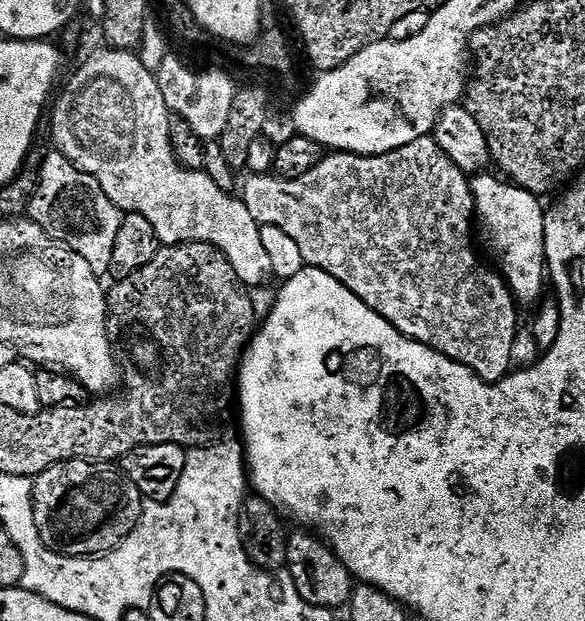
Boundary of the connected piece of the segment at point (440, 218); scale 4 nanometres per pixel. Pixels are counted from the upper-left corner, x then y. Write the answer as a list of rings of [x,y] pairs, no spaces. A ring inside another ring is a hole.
[[[434,136],[422,137],[397,151],[389,151],[385,155],[376,157],[362,157],[356,153],[331,151],[319,160],[308,173],[294,179],[284,179],[278,175],[251,175],[246,179],[248,181],[244,185],[242,182],[241,185],[241,199],[245,203],[245,207],[249,207],[249,215],[253,215],[253,219],[259,226],[268,225],[285,231],[297,243],[298,250],[303,256],[304,266],[320,269],[333,275],[333,279],[337,279],[345,287],[349,287],[349,291],[353,291],[353,295],[357,295],[357,299],[361,299],[370,309],[377,311],[377,315],[384,317],[398,333],[469,367],[481,380],[494,383],[512,372],[510,355],[515,334],[521,329],[518,313],[520,310],[517,308],[515,296],[511,294],[511,289],[502,272],[495,270],[494,273],[489,266],[483,265],[482,259],[475,254],[475,249],[471,246],[471,220],[475,217],[477,202],[474,195],[471,194],[468,174],[462,173],[457,167],[457,163],[453,163],[453,159],[449,159],[449,155],[445,155],[445,151],[441,151]]]

